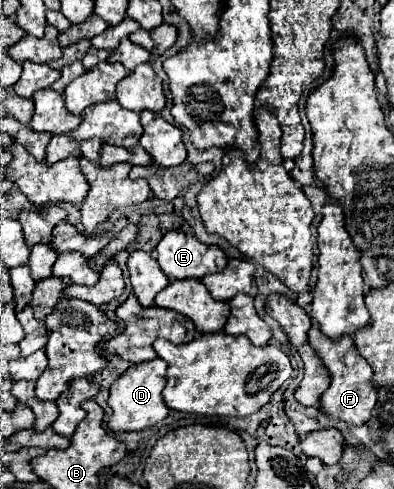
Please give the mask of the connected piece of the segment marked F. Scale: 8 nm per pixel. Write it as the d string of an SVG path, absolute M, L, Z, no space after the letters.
M314 324L308 332L308 342L318 352L324 366L330 370L330 378L332 378L330 388L320 398L322 412L326 416L334 416L334 418L344 420L348 424L368 422L370 412L372 412L372 408L376 404L376 398L378 398L378 390L372 384L372 374L374 372L372 372L370 364L354 348L352 336L344 336L342 340L326 340L326 336L322 336L322 330Z

